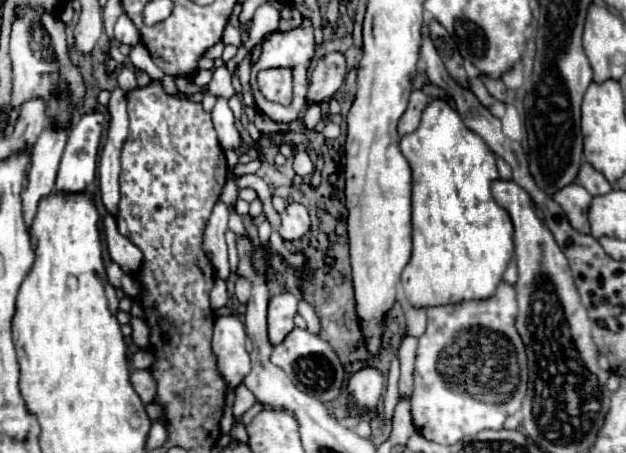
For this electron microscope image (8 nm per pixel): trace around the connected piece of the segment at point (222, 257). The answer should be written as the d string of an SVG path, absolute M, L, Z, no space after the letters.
M219 200L211 212L211 218L207 222L207 232L203 236L203 244L207 244L207 252L211 252L211 260L215 260L215 274L217 278L223 278L223 280L229 278L227 244L225 244L227 216L229 216L229 210L223 204L223 200Z

